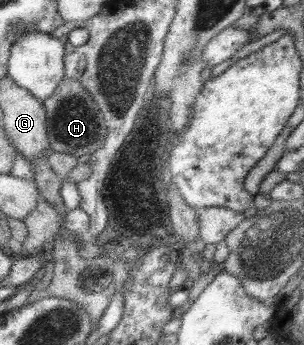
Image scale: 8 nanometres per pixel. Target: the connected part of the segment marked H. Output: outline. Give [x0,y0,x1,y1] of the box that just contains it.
[41,78,107,163]

